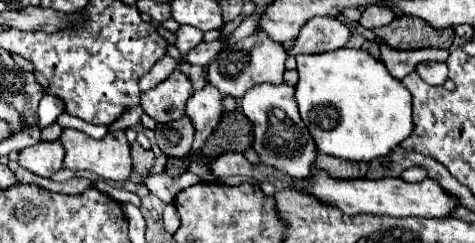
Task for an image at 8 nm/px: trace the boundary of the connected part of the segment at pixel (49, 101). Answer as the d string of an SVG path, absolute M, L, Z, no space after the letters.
M43 95L41 103L39 103L39 119L37 119L35 127L43 129L43 127L55 123L61 113L65 113L65 103L63 103L59 97Z

